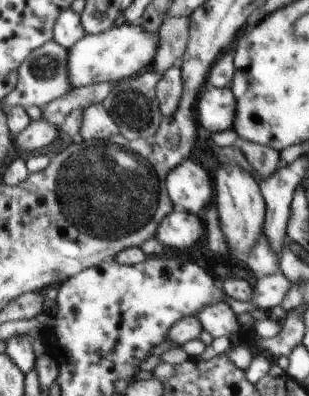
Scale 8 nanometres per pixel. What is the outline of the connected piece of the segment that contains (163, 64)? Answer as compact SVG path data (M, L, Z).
M167 17L158 30L161 47L154 58L153 68L164 73L171 67L180 67L182 56L189 42L188 20L183 17Z

